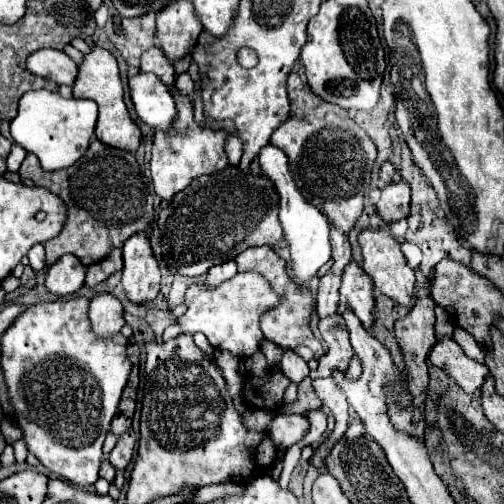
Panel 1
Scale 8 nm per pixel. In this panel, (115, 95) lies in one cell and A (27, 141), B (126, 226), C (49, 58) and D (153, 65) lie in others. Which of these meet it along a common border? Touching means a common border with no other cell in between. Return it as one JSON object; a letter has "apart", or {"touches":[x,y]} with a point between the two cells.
{"A":{"touches":[97,107]},"B":{"touches":[113,146]},"C":{"touches":[76,75]},"D":"apart"}

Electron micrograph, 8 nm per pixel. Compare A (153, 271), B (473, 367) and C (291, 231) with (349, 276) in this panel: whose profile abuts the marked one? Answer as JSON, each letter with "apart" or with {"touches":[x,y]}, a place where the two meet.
{"A":"apart","B":"apart","C":"apart"}

